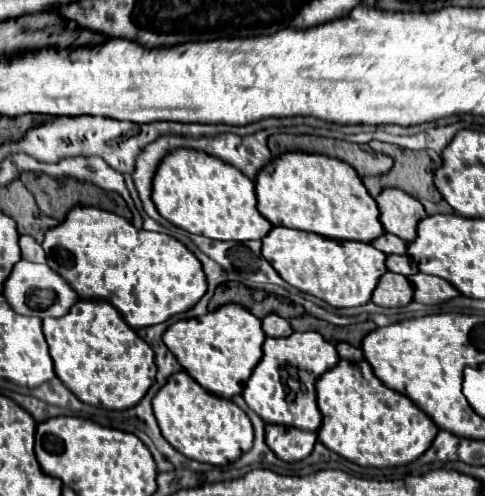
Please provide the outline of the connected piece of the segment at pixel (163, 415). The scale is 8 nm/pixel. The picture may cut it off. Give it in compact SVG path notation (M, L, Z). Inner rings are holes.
M186 372L172 374L168 382L158 390L152 404L162 436L186 458L212 466L222 466L234 462L252 448L254 434L248 416L234 402L204 390Z

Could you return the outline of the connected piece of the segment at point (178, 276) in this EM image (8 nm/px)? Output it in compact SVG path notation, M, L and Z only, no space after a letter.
M74 206L62 224L46 232L42 246L48 266L56 270L80 298L98 298L110 302L134 330L166 322L170 316L190 310L206 292L202 264L182 242L168 234L136 230L126 218L100 208Z

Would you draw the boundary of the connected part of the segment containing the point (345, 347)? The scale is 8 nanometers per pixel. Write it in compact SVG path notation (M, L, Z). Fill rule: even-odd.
M338 342L338 344L336 344L336 350L338 350L340 358L344 358L344 360L358 362L360 358L364 358L364 356L362 356L362 350L360 350L360 348L354 348L354 346L350 346L348 342Z

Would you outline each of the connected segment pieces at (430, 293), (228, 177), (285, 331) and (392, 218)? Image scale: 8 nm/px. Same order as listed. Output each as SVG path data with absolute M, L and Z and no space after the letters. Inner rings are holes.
M418 272L408 280L414 288L414 300L420 304L442 304L450 298L460 296L460 292L448 280L438 276L428 276Z
M180 148L160 162L154 176L152 200L168 222L212 240L262 240L272 230L272 224L256 210L254 182L234 166L196 150Z
M268 314L262 318L262 330L266 336L274 336L274 338L280 338L280 336L288 336L292 334L294 330L290 328L290 324L280 318L278 314Z
M386 188L376 198L380 208L380 222L386 232L412 242L416 238L416 226L426 218L424 206L398 188Z

